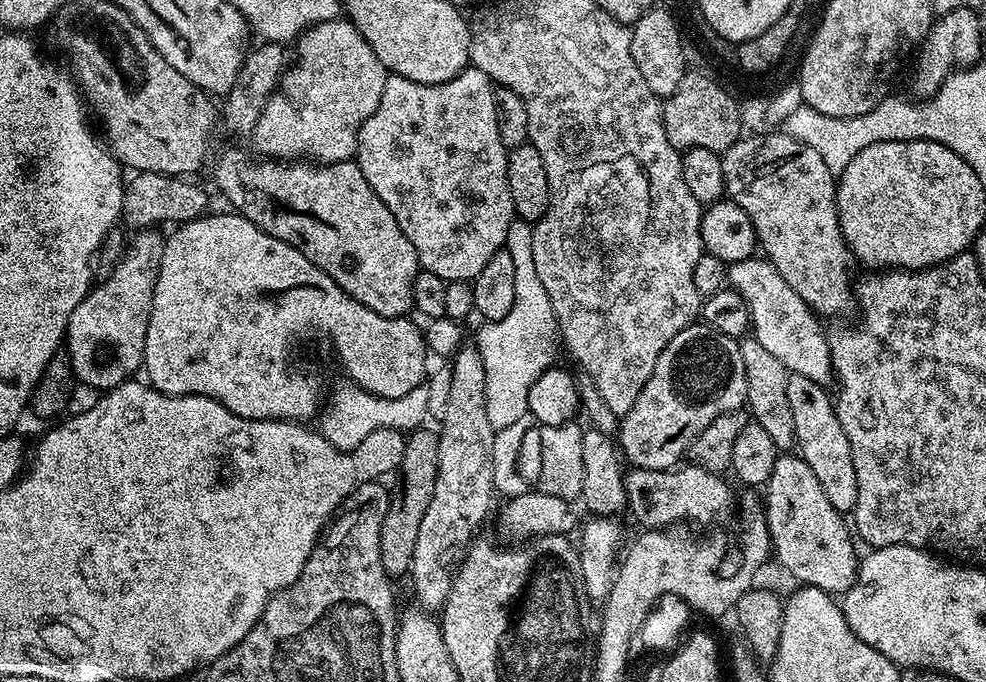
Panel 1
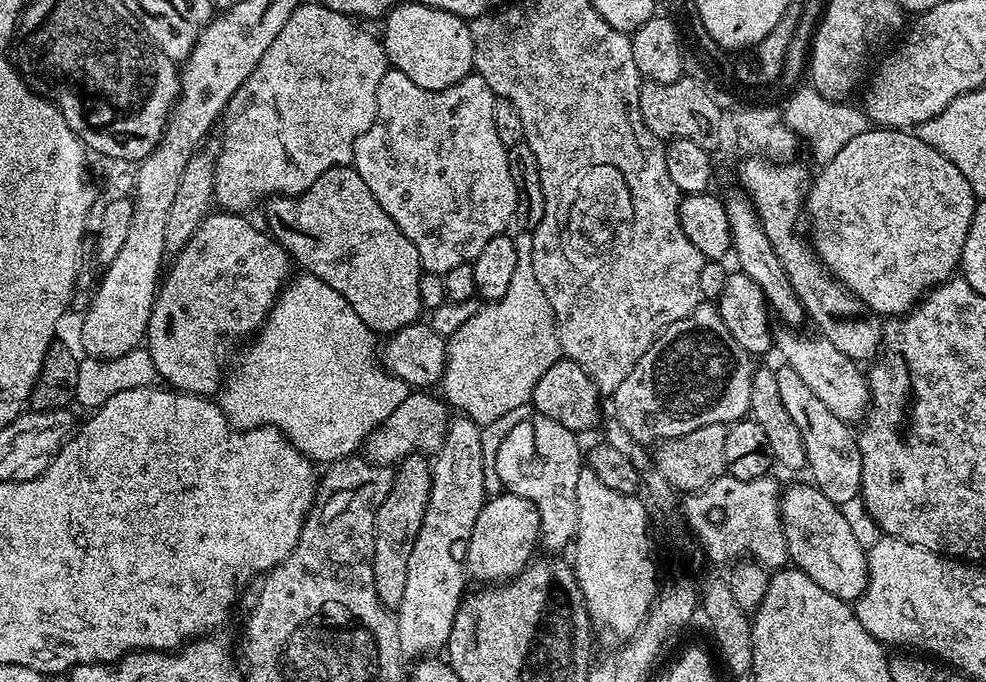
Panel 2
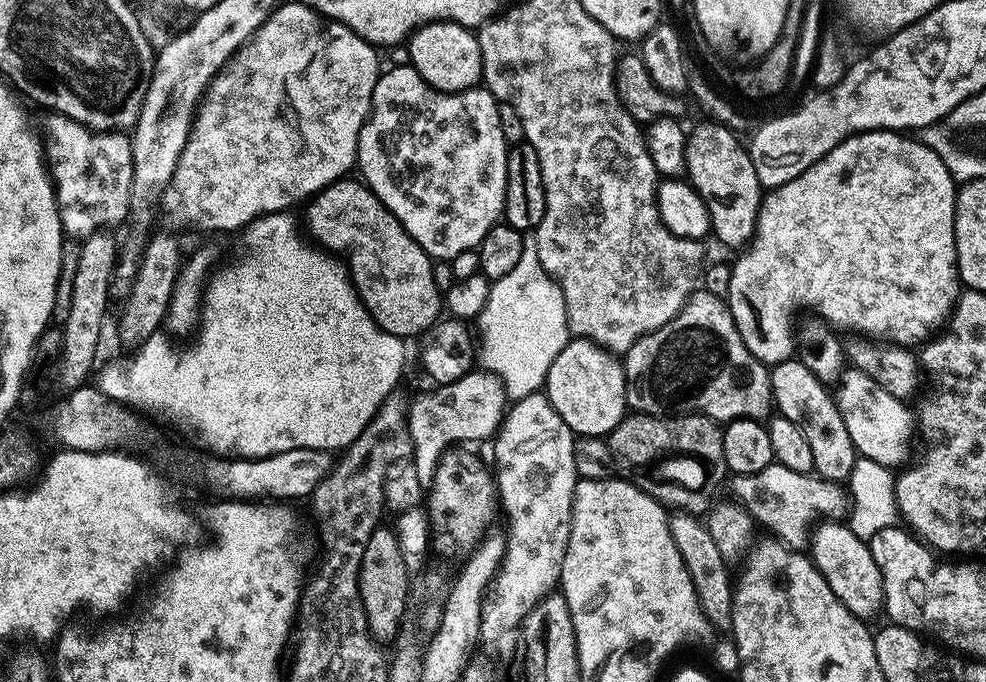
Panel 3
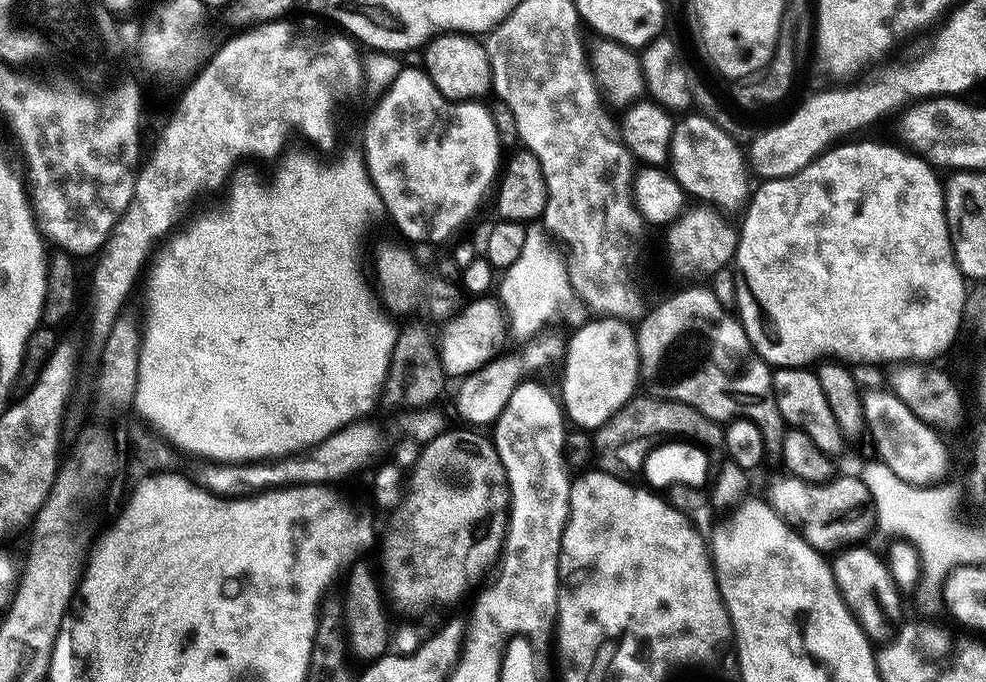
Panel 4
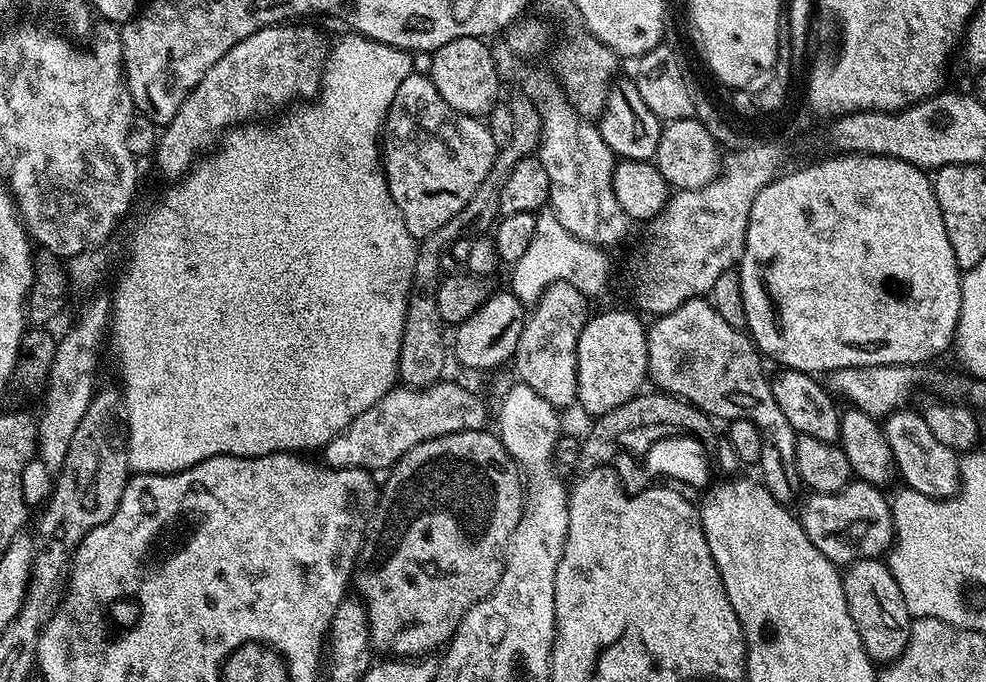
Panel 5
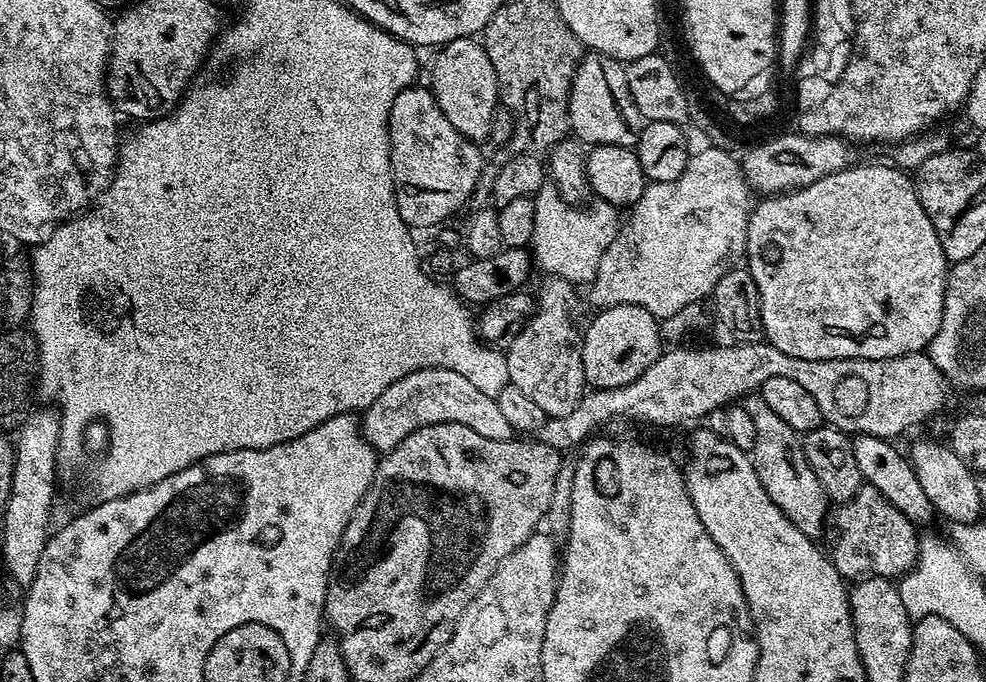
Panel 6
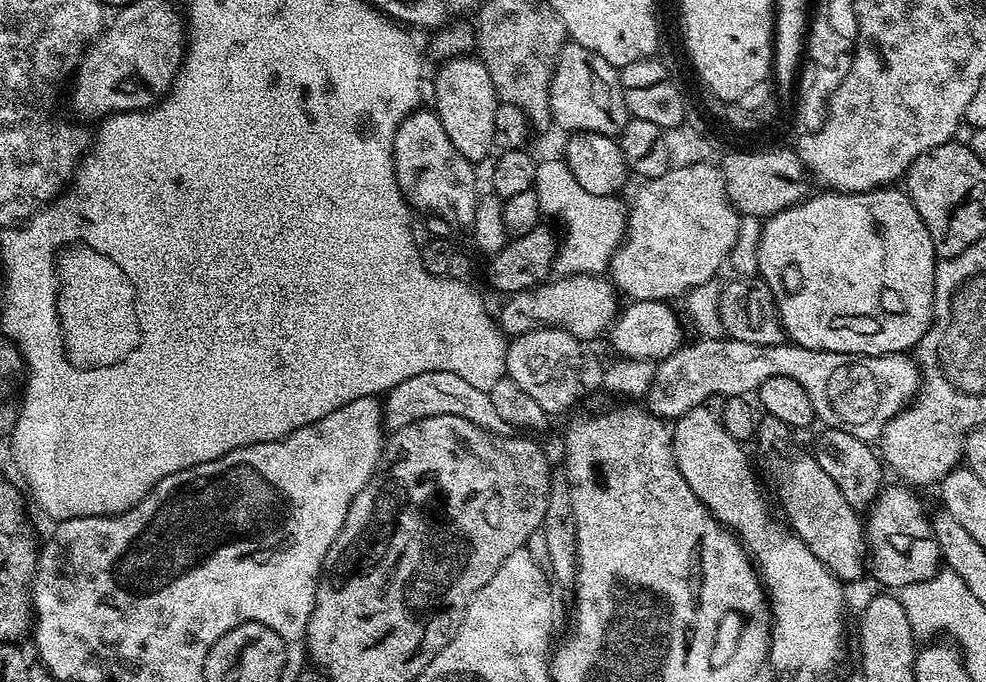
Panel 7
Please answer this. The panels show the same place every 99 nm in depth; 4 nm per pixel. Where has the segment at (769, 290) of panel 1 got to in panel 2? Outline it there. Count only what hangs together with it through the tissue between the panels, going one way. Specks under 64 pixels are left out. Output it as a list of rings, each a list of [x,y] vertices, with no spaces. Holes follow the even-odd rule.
[[[784,330],[775,337],[774,344],[784,355],[783,363],[789,368],[798,370],[802,377],[802,382],[814,390],[814,394],[822,401],[827,408],[835,414],[837,418],[842,418],[852,426],[863,421],[870,407],[870,393],[868,391],[868,377],[862,371],[861,365],[855,360],[851,360],[842,350],[834,347],[830,341],[819,334],[812,336],[799,336],[799,331]]]

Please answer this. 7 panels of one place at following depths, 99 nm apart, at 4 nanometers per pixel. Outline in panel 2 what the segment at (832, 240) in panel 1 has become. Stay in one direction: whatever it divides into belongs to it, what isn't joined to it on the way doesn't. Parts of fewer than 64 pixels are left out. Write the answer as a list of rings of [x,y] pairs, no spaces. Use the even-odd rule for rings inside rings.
[[[749,155],[747,158],[741,159],[740,161],[740,184],[739,187],[743,189],[747,195],[752,198],[752,205],[754,206],[754,210],[758,214],[758,218],[762,222],[762,230],[766,230],[766,238],[770,238],[770,246],[774,246],[774,254],[778,254],[778,262],[782,262],[782,270],[786,270],[786,274],[790,278],[790,286],[794,286],[794,294],[798,299],[802,302],[804,306],[805,313],[810,320],[813,320],[816,323],[815,331],[819,333],[819,335],[824,336],[830,343],[834,345],[838,350],[842,350],[842,354],[846,354],[851,360],[855,360],[857,362],[865,362],[864,360],[868,360],[867,362],[872,362],[879,357],[882,351],[882,320],[881,317],[877,316],[872,309],[868,308],[865,304],[857,298],[852,291],[845,286],[843,282],[837,280],[835,276],[833,276],[831,270],[827,268],[820,261],[820,255],[816,252],[815,248],[812,247],[809,237],[806,235],[805,229],[804,232],[800,229],[800,220],[802,224],[802,217],[806,212],[806,201],[808,199],[808,190],[810,187],[810,172],[808,176],[808,172],[806,169],[800,165],[800,162],[773,162],[771,159],[765,158],[763,155]]]

